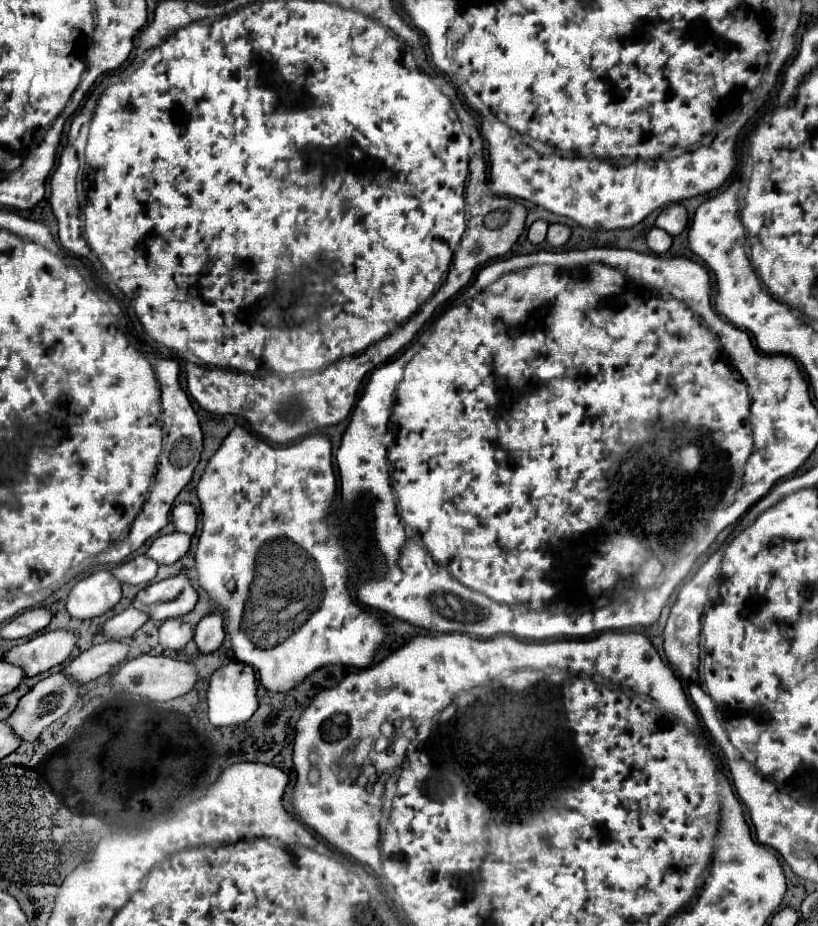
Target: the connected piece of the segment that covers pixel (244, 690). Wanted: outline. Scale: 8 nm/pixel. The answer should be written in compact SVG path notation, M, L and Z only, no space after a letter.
M231 661L223 667L219 667L211 675L211 685L207 691L207 703L209 703L209 721L215 727L223 725L239 725L251 719L251 715L257 711L257 679L251 665L245 665L241 661Z

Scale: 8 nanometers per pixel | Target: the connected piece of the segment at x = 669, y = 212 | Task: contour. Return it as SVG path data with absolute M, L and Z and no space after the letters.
M679 203L667 205L659 213L659 217L655 219L655 225L665 229L671 235L679 235L685 229L685 225L687 225L687 211L685 211L685 207L679 205Z

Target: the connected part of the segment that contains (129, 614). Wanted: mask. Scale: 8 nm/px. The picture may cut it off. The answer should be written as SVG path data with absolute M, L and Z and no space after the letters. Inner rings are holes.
M129 607L125 609L123 613L111 617L105 627L103 627L103 633L111 639L125 639L125 637L131 637L139 627L143 627L145 623L149 621L149 615L145 611L139 611L135 607Z

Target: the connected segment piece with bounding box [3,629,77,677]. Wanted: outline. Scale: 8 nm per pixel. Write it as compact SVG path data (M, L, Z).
M69 629L45 631L23 645L13 647L3 659L21 665L25 677L33 677L37 673L49 671L55 665L61 665L73 651L77 643L77 633Z

